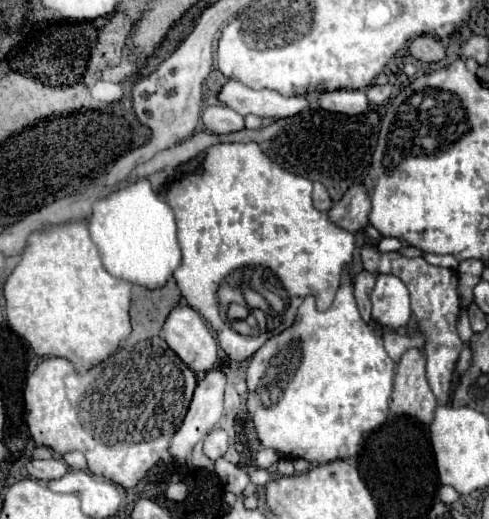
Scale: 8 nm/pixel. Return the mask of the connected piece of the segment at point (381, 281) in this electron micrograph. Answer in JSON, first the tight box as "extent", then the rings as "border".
{"extent":[371,275,411,329],"border":[[[379,275],[371,291],[371,319],[387,329],[405,327],[411,319],[409,291],[395,275]]]}

